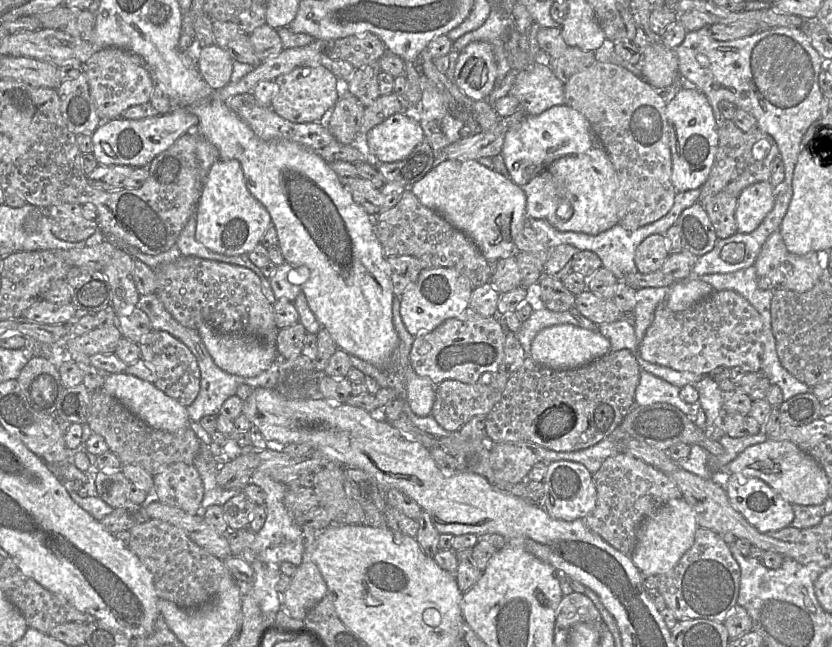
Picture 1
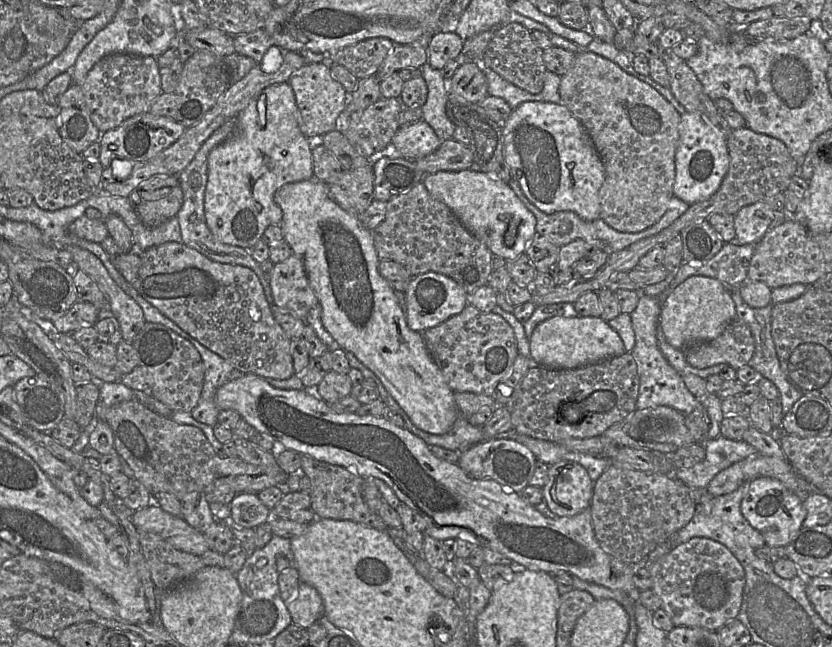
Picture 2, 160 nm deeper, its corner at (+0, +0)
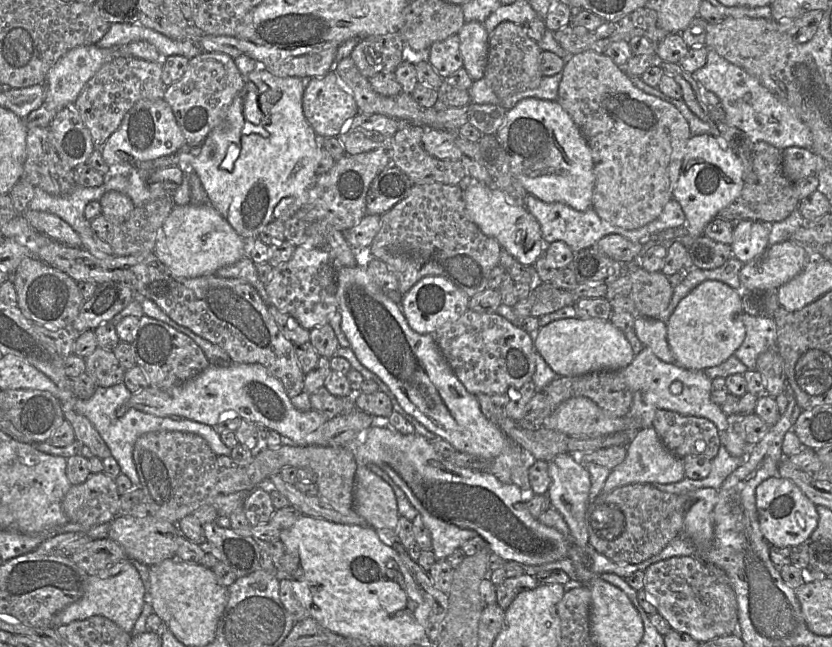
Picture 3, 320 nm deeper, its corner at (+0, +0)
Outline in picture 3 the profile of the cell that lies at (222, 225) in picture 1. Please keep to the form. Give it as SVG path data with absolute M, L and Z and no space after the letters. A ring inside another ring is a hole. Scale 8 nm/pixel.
M257 65L251 73L245 77L245 84L240 92L234 97L228 107L222 121L215 126L200 146L200 152L194 156L190 163L190 170L197 173L201 183L207 193L209 203L223 216L224 219L233 227L233 229L245 240L254 240L259 233L271 221L277 220L285 222L303 205L305 205L312 196L312 188L316 181L316 167L319 161L319 150L316 145L316 133L312 126L306 120L303 113L302 98L306 85L306 80L298 77L277 77L267 71L264 67ZM283 198L294 198L294 210L286 217L274 218L273 212L275 207Z

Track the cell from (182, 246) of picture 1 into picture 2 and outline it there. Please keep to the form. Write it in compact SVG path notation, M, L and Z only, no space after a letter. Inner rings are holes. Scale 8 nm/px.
M236 119L227 120L223 125L216 129L211 134L211 136L202 144L201 148L198 150L193 160L178 175L180 186L183 192L183 203L177 214L182 243L197 250L213 261L225 264L241 265L250 268L256 274L260 283L262 284L264 295L268 304L274 305L271 304L271 302L269 301L266 293L266 288L264 288L264 286L269 286L269 283L264 283L262 281L263 279L261 279L261 277L264 277L264 275L259 275L257 273L257 271L260 271L260 265L253 259L249 249L239 246L232 246L221 242L217 237L213 235L205 219L204 194L208 178L208 155L214 147L231 138L235 134L235 132Z

